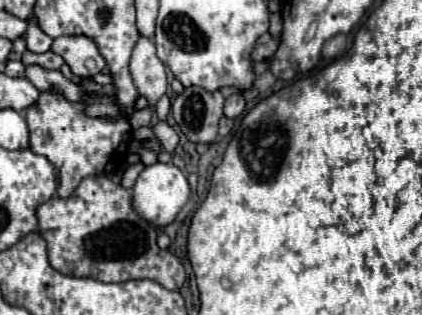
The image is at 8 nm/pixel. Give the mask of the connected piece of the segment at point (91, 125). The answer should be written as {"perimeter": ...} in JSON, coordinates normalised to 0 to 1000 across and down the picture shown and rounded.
{"perimeter":[[[95,289],[95,308],[76,340],[62,346],[62,390],[71,410],[71,473],[90,492],[104,492],[118,505],[118,517],[133,530],[137,549],[137,625],[166,625],[171,606],[190,587],[190,575],[209,556],[265,556],[280,543],[299,498],[299,473],[313,441],[308,390],[294,365],[280,365],[275,378],[261,371],[209,371],[194,327],[161,321],[142,289]]]}

